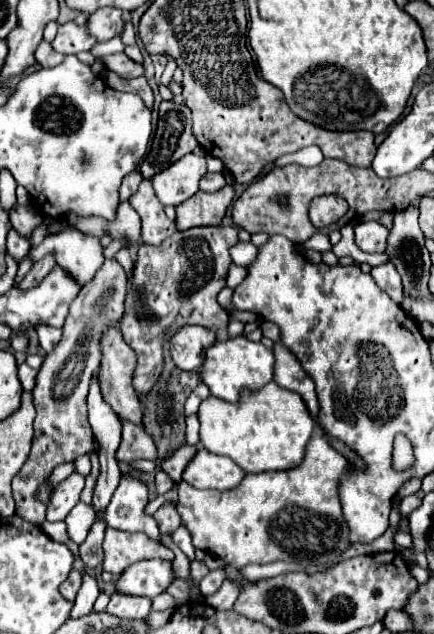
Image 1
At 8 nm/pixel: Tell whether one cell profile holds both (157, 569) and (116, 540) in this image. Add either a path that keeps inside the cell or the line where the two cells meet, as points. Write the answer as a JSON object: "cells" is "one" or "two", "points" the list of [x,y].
{"cells":"two","points":[[116,579],[137,562],[155,558],[172,560]]}

